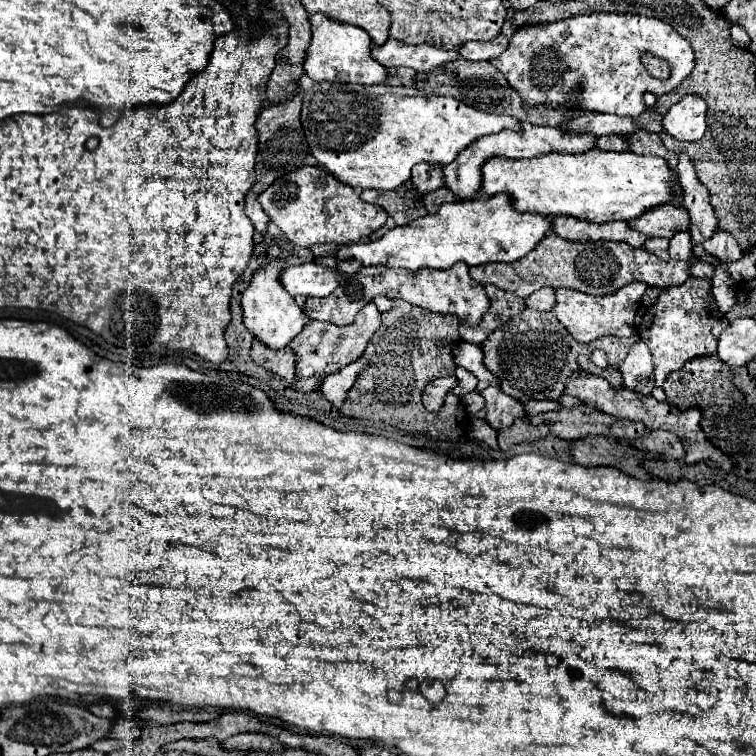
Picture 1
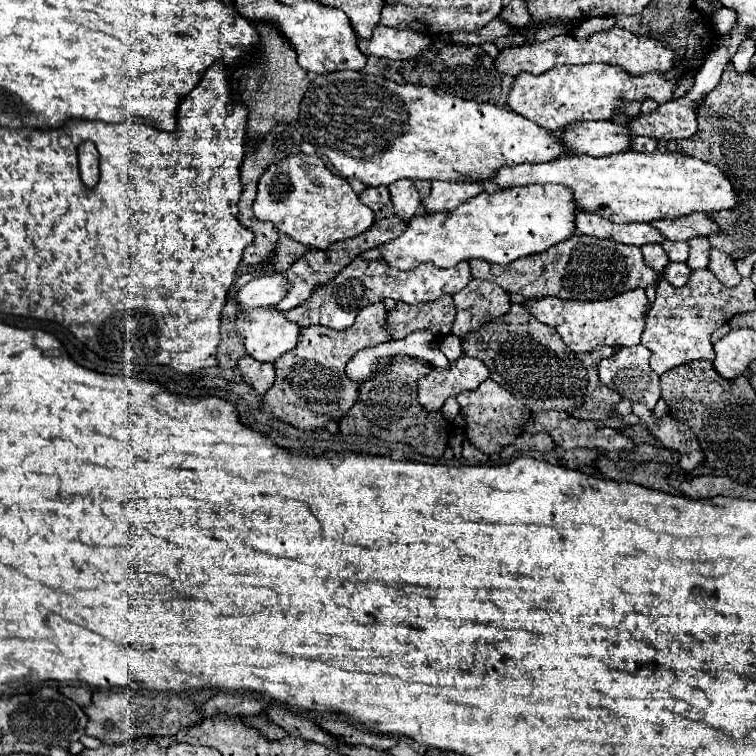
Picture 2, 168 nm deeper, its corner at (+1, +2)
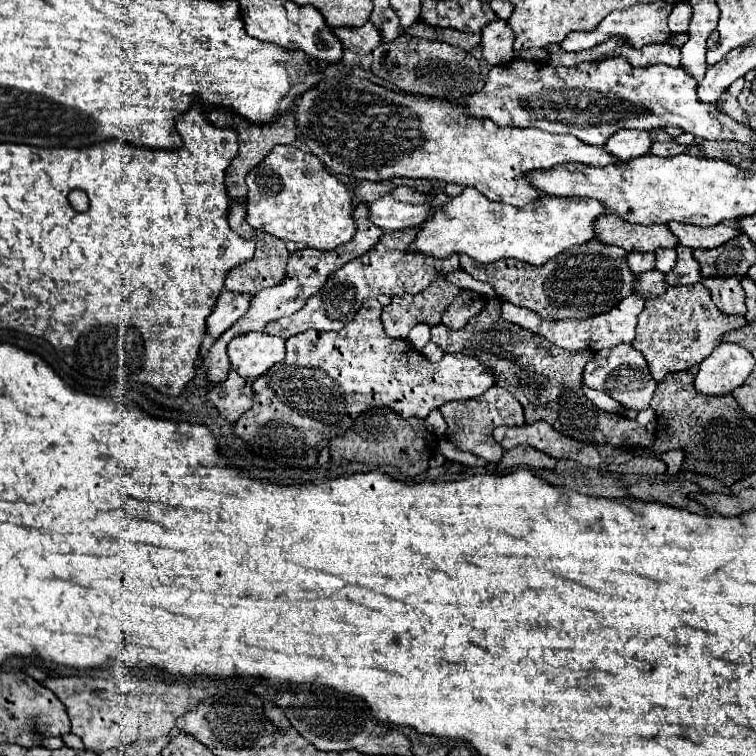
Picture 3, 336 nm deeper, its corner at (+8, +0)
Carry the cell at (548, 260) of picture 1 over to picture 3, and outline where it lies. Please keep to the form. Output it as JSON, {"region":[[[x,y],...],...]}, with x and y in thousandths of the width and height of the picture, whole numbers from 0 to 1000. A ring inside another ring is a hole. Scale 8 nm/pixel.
{"region":[[[791,317],[759,325],[738,336],[738,341],[722,347],[722,352],[701,352],[685,344],[635,349],[622,344],[616,336],[608,336],[608,352],[624,368],[648,376],[664,399],[669,397],[698,407],[714,415],[720,423],[770,423],[804,413],[815,405],[815,397],[833,392],[841,370],[841,362],[836,362],[828,349],[828,333],[817,325],[804,325]]]}

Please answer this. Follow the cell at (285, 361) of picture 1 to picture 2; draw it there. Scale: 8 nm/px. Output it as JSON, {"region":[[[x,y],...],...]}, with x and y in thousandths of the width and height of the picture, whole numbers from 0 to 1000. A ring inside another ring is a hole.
{"region":[[[321,468],[316,474],[316,489],[343,524],[348,524],[361,511],[364,481],[345,481],[343,476],[335,476],[329,468]]]}

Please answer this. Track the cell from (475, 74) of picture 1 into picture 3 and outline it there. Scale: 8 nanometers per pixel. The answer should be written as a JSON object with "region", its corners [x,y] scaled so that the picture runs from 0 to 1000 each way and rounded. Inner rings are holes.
{"region":[[[532,45],[521,56],[495,63],[492,74],[495,82],[489,93],[497,101],[524,111],[529,119],[561,124],[569,130],[608,130],[611,124],[616,127],[632,122],[638,119],[646,101],[646,90],[622,69],[608,66],[603,61],[593,61],[590,56],[569,56],[558,50],[545,50],[540,45]]]}

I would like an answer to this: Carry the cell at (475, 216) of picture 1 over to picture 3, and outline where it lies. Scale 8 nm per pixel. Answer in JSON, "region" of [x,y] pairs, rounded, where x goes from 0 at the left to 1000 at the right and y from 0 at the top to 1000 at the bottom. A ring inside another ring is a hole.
{"region":[[[614,249],[608,259],[593,265],[593,283],[582,275],[571,291],[558,296],[558,304],[542,328],[574,341],[590,341],[603,333],[619,336],[638,349],[683,341],[717,352],[757,325],[788,317],[786,294],[796,283],[802,283],[802,275],[788,262],[720,259],[693,275],[683,275],[651,267],[627,249]]]}

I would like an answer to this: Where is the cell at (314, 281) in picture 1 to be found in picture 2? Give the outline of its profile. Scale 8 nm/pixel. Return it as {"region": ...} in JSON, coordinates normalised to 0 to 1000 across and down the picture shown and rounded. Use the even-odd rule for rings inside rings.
{"region":[[[351,362],[321,381],[316,381],[311,397],[316,402],[316,410],[329,410],[337,405],[364,405],[372,392],[377,392],[377,381],[382,381],[382,370],[369,362]]]}

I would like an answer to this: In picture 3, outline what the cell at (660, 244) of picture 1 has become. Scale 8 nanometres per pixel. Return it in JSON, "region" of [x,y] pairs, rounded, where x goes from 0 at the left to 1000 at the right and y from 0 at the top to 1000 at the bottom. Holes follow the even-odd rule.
{"region":[[[833,333],[831,352],[839,362],[849,362],[854,357],[865,357],[865,336],[862,333]]]}

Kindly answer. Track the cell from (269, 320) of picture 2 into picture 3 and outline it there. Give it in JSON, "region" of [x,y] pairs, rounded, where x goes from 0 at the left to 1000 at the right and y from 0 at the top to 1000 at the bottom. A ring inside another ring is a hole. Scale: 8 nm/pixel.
{"region":[[[331,439],[310,447],[302,458],[307,487],[320,497],[339,503],[376,474],[376,450],[349,439]]]}

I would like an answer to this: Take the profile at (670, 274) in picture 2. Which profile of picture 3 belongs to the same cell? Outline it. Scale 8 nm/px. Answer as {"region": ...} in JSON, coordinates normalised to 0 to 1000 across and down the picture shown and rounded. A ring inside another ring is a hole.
{"region":[[[868,357],[847,362],[841,368],[841,376],[839,376],[839,389],[852,394],[852,397],[860,392],[873,392],[881,384],[878,370],[881,370],[881,365],[876,365],[876,360],[868,360]]]}

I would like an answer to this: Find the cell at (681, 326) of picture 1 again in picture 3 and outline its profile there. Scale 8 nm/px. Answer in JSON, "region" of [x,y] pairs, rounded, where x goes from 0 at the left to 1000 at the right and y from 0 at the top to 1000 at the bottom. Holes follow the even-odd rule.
{"region":[[[929,373],[918,378],[884,378],[876,392],[854,397],[854,405],[844,418],[836,458],[852,468],[862,497],[873,505],[884,492],[913,489],[915,484],[926,481],[947,458],[955,455],[958,439],[976,437],[984,429],[984,421],[966,421],[950,413]]]}

